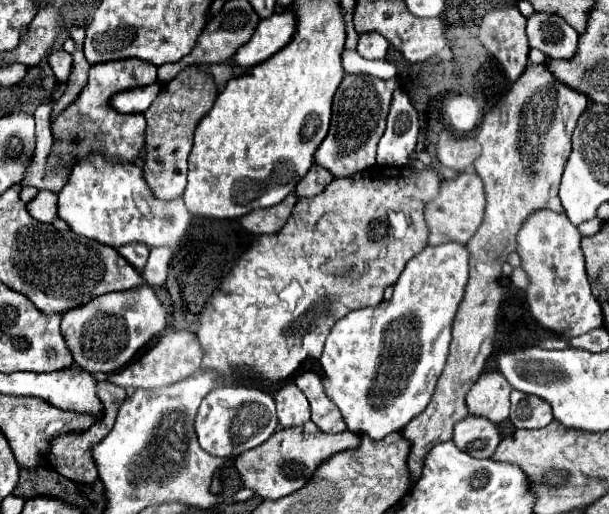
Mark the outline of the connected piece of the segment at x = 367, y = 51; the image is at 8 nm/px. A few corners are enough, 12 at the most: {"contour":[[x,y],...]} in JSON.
{"contour":[[380,33],[360,35],[364,59],[384,59],[388,41]]}

